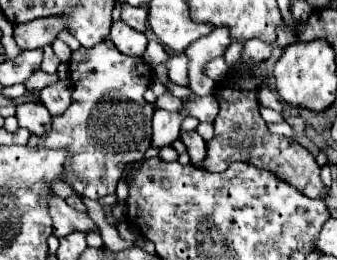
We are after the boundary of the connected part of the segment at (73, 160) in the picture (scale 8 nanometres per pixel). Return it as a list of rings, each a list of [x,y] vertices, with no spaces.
[[[109,38],[93,48],[75,50],[69,62],[69,70],[71,70],[71,82],[75,86],[71,106],[63,114],[53,116],[51,130],[41,136],[39,146],[67,150],[69,156],[67,162],[63,164],[63,172],[65,172],[63,182],[67,182],[75,194],[91,200],[99,200],[115,192],[125,164],[141,160],[147,148],[151,146],[151,118],[155,108],[143,98],[145,90],[151,84],[151,70],[143,62],[143,58],[121,54]]]

